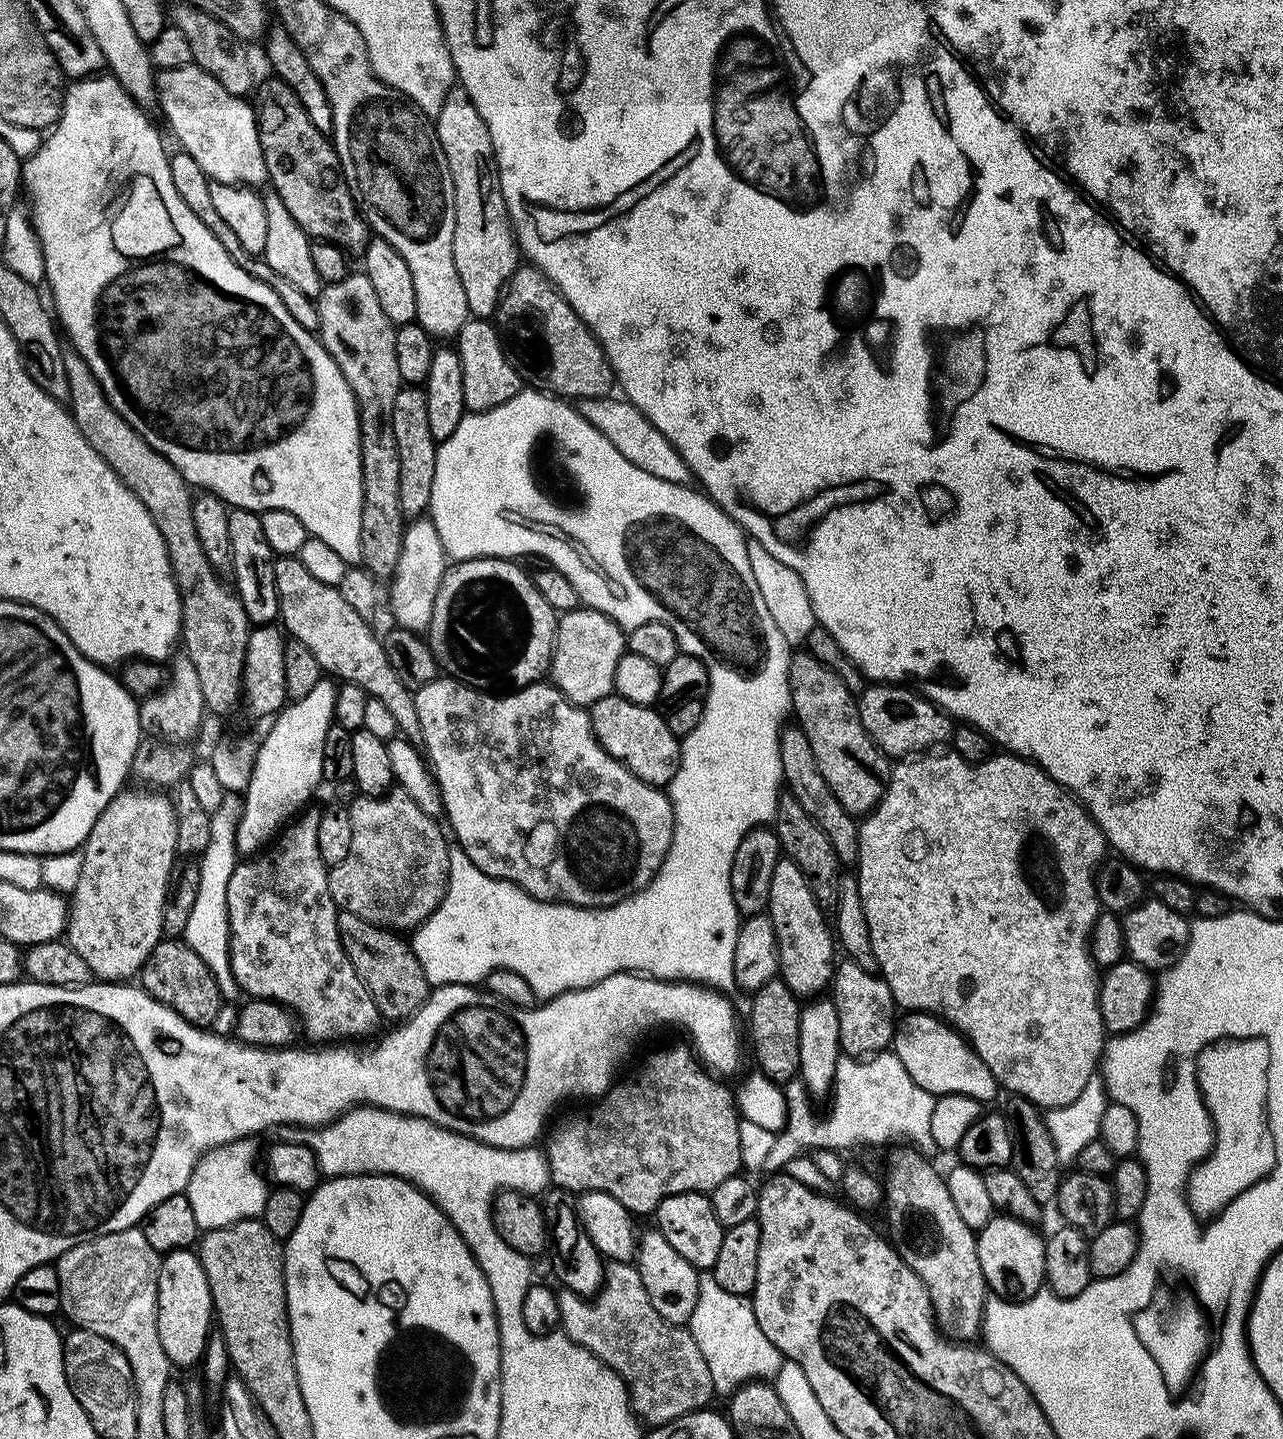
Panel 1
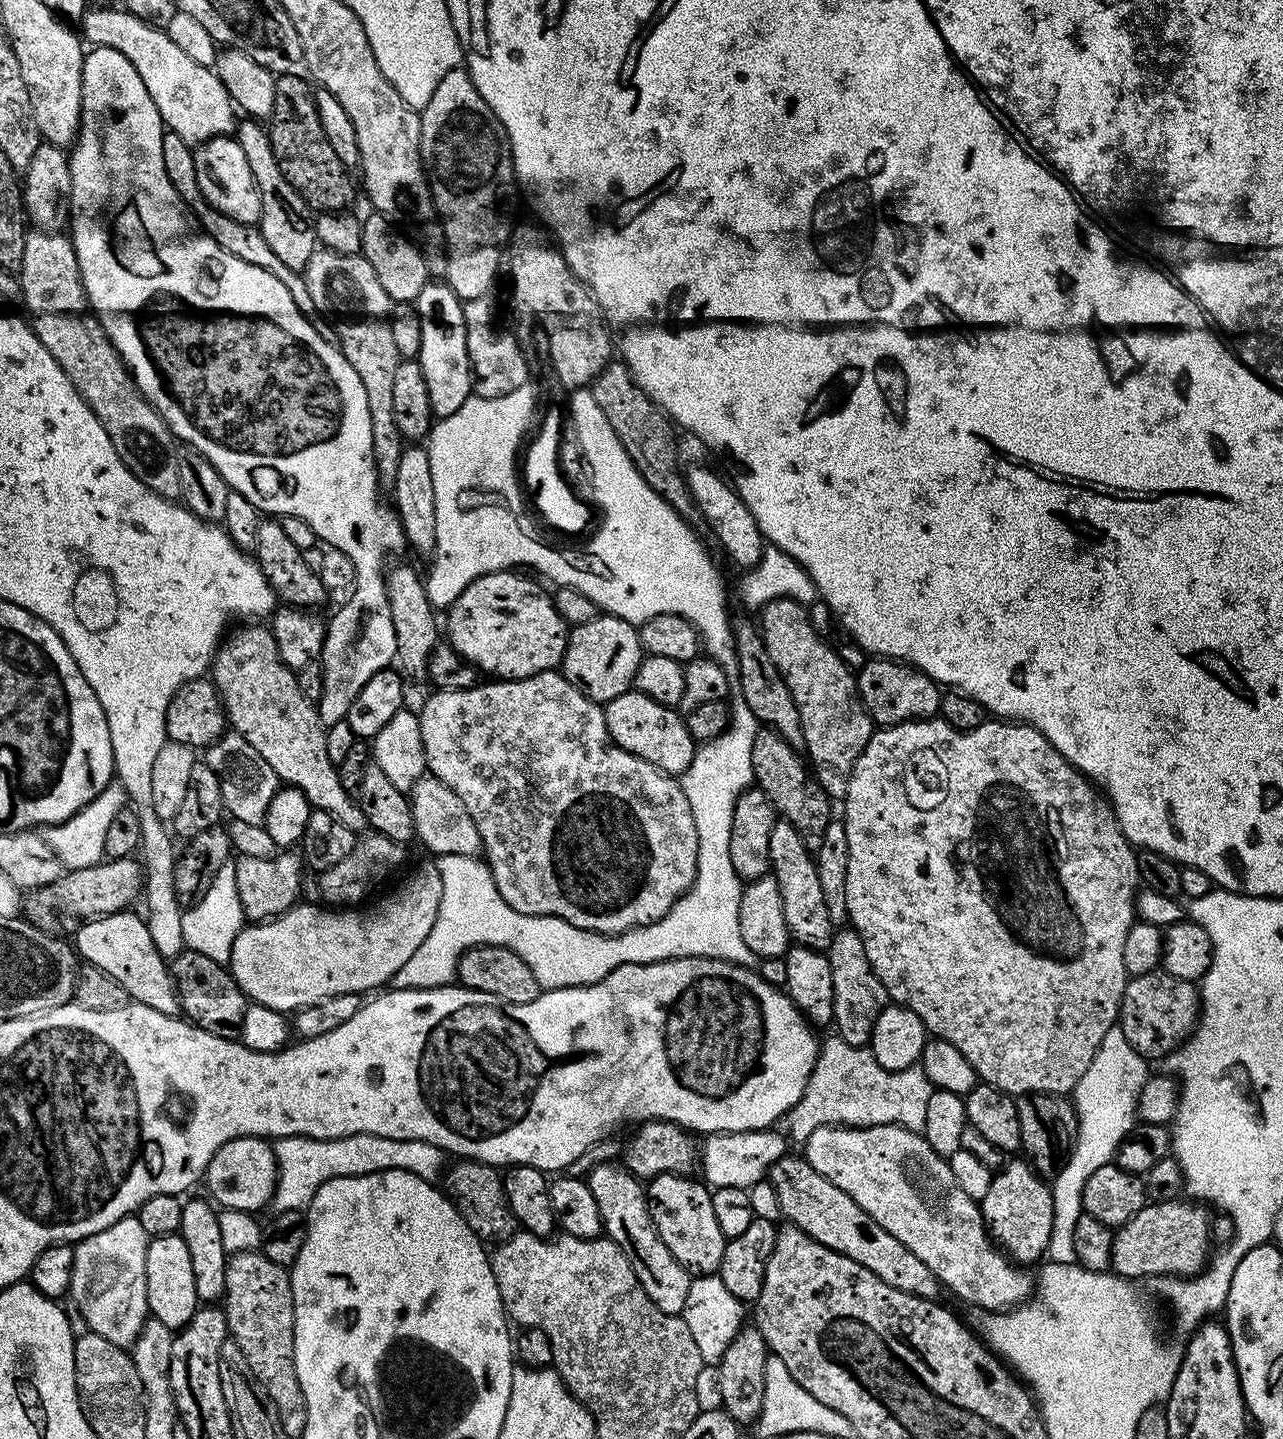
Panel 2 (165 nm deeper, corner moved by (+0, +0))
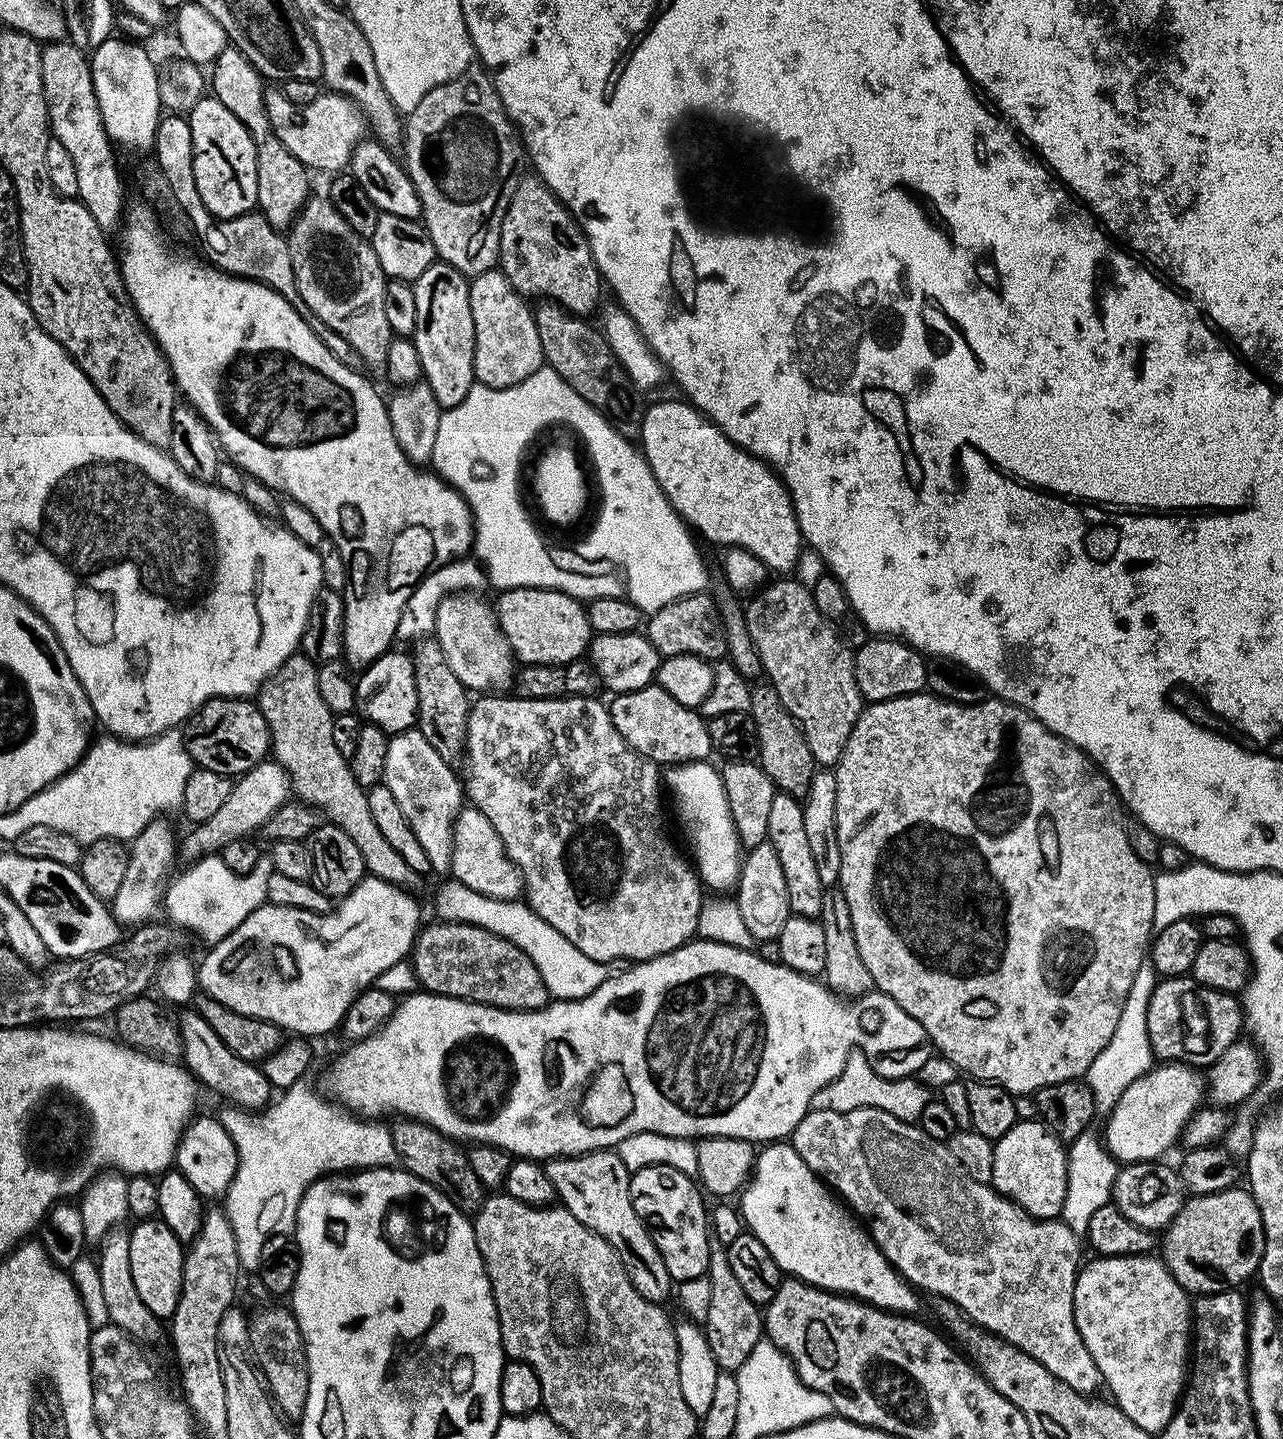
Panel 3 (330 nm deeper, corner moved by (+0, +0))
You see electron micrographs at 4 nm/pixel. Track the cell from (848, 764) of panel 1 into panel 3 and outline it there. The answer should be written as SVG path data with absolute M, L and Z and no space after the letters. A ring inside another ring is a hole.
M792 578L773 579L749 599L753 600L744 608L746 630L750 630L758 658L762 658L767 683L778 690L782 706L786 706L786 710L790 710L790 714L798 722L806 738L806 746L810 746L810 754L814 754L817 765L835 766L842 758L842 750L846 750L850 730L854 730L860 713L866 707L866 701L860 695L858 682L854 678L854 652L845 644L834 625L822 618L818 606L814 606L811 587L802 584L799 579L788 579Z

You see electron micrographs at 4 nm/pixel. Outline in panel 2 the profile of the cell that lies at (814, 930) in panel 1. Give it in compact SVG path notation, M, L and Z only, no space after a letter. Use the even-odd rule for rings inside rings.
M777 819L774 830L770 830L770 862L770 876L778 882L778 890L782 894L782 910L795 943L806 948L826 950L832 944L834 925L826 910L822 885L818 883L813 853L804 845L790 822Z

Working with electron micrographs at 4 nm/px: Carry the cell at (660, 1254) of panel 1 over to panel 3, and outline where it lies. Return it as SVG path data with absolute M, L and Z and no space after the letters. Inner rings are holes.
M601 1150L588 1152L585 1156L557 1158L547 1161L543 1169L546 1178L554 1182L559 1203L570 1210L578 1222L610 1242L612 1249L620 1256L634 1290L638 1290L642 1298L663 1305L664 1299L673 1295L674 1282L670 1278L670 1270L666 1270L666 1262L662 1262L658 1246L654 1246L654 1238L648 1233L648 1227L634 1210L634 1202L630 1198L632 1178L618 1152Z

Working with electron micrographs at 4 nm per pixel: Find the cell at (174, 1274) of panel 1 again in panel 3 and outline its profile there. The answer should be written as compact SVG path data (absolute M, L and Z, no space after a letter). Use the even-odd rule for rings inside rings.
M159 1218L133 1223L128 1237L130 1271L134 1274L134 1287L137 1288L142 1302L146 1302L150 1314L154 1314L161 1322L167 1321L178 1306L182 1290L185 1245L176 1237L174 1230L170 1230L170 1226L166 1226Z

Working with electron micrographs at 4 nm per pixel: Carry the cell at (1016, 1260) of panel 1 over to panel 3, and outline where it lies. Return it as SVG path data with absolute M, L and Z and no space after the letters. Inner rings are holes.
M1024 1118L1017 1119L1016 1124L1010 1126L1010 1130L1006 1130L1006 1134L1002 1134L1002 1138L998 1138L994 1142L994 1174L992 1175L991 1185L1001 1196L1005 1196L1008 1200L1012 1200L1026 1214L1030 1214L1034 1217L1035 1220L1057 1219L1057 1217L1060 1216L1062 1206L1066 1202L1066 1190L1068 1189L1068 1154L1065 1145L1048 1129L1047 1124L1045 1124L1043 1120L1039 1118L1033 1118L1033 1120L1024 1120Z

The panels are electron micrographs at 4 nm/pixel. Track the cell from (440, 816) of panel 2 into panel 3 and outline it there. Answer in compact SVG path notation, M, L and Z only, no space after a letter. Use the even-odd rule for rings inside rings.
M464 806L461 807L452 825L454 838L452 839L451 879L490 898L520 900L524 892L524 875L506 854L506 846L502 846L502 838L498 838L498 830L494 830L490 818L486 818L482 810Z

